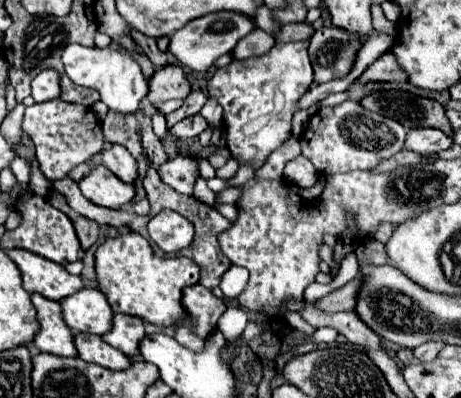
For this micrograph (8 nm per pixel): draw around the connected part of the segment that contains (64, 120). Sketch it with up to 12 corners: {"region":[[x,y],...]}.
{"region":[[28,106],[22,128],[36,158],[74,168],[104,148],[86,106]]}

